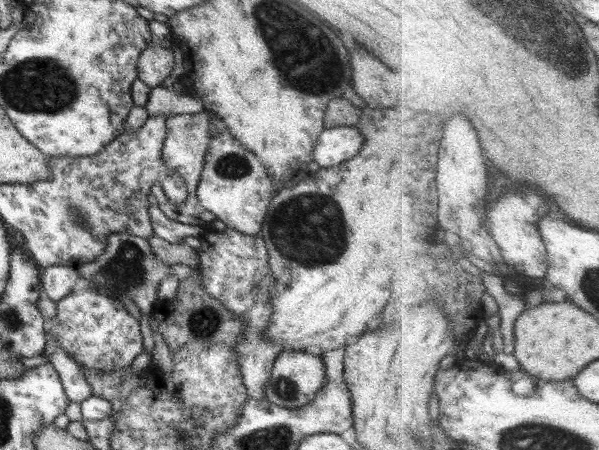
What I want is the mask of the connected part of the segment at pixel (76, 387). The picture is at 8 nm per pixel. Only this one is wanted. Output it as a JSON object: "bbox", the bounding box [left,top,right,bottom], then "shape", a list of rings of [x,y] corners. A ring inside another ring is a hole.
{"bbox":[45,325,92,403],"shape":[[[48,325],[45,328],[45,353],[49,354],[48,358],[50,358],[51,364],[58,372],[68,399],[71,402],[82,403],[84,399],[92,396],[92,387],[86,381],[78,362],[74,361],[74,358],[64,352],[62,346],[58,344],[58,340],[48,332]]]}

